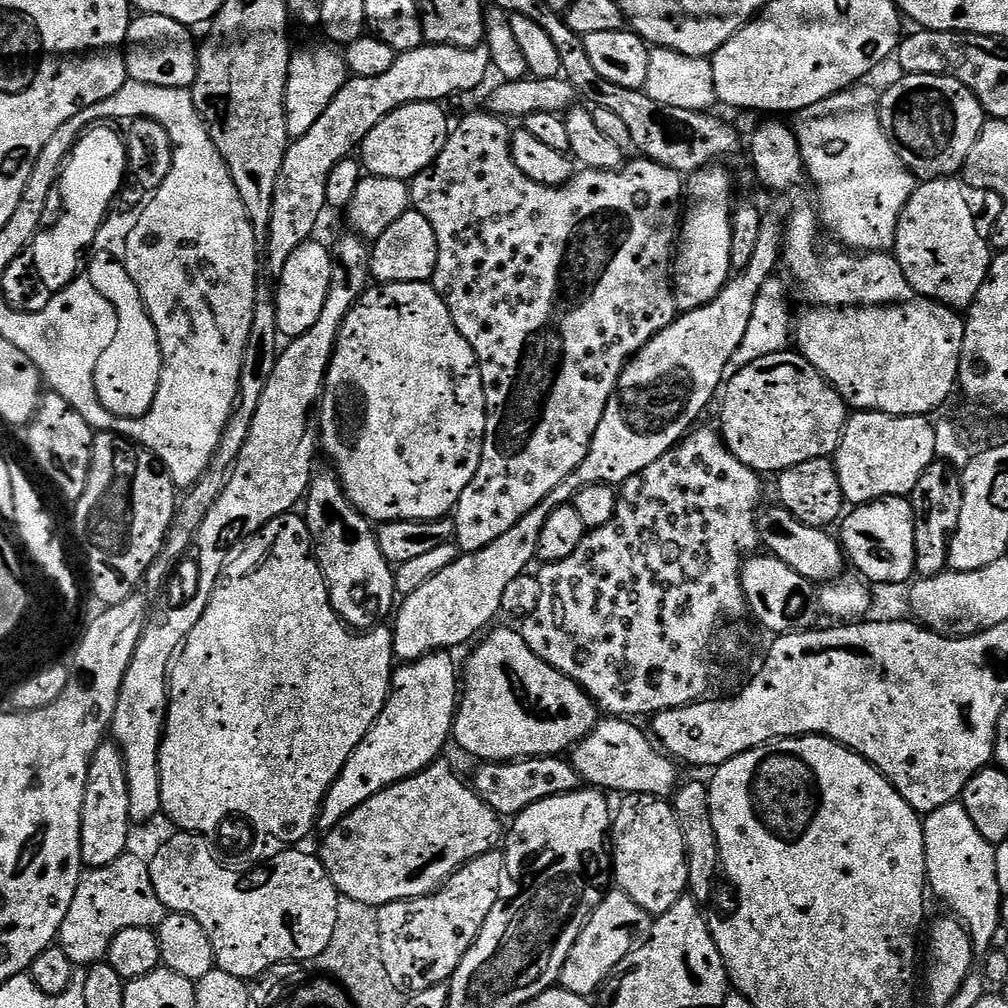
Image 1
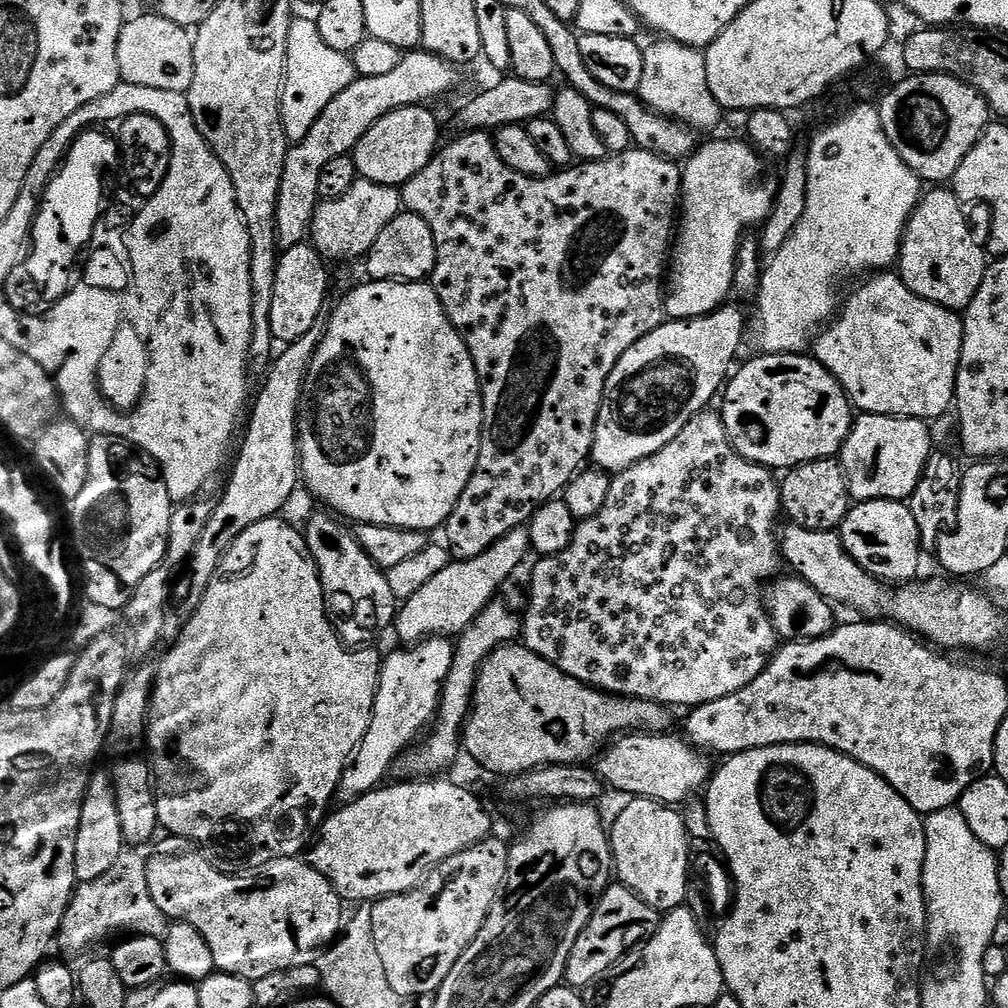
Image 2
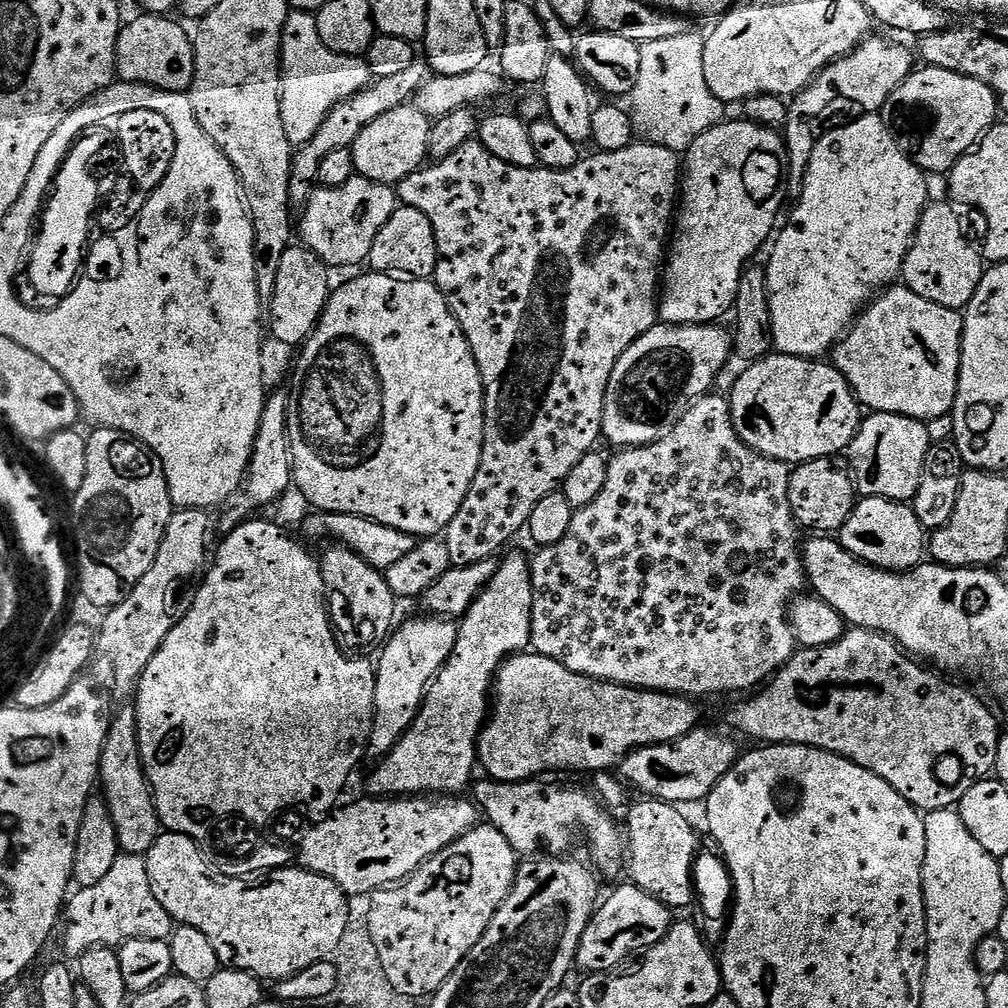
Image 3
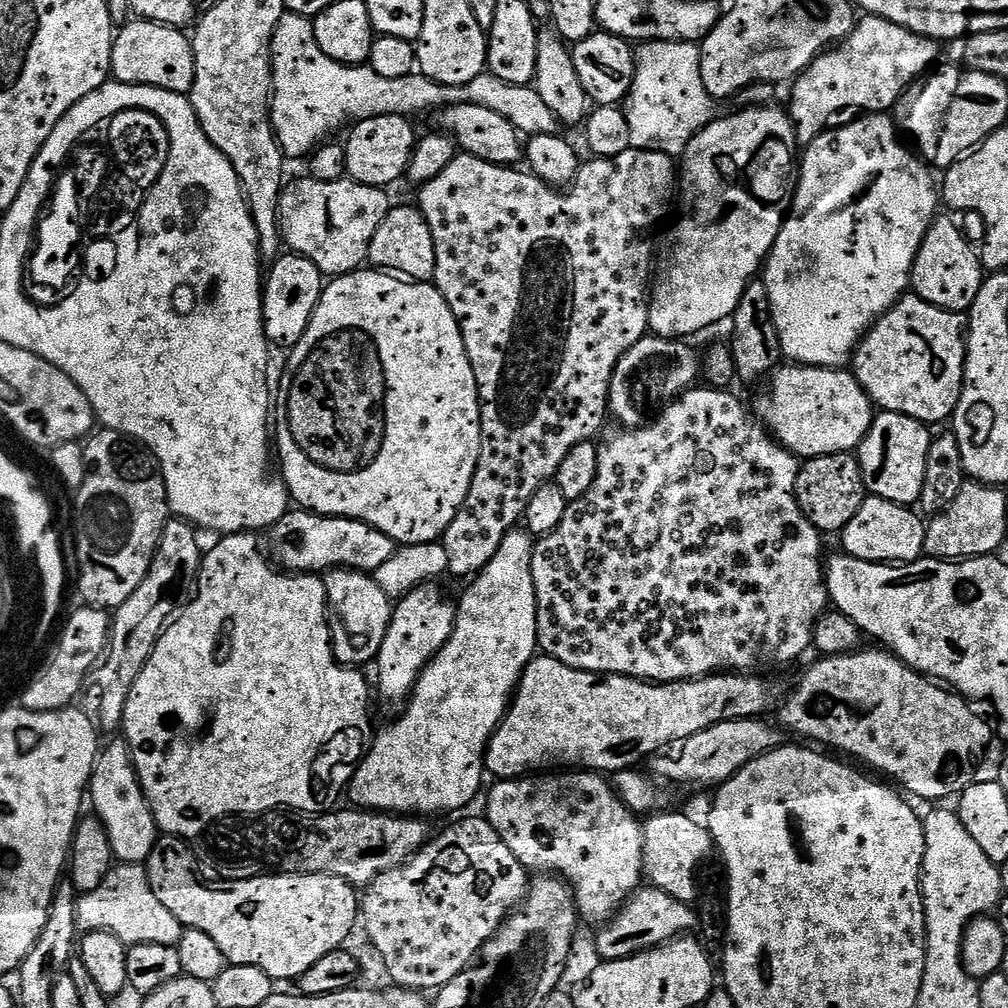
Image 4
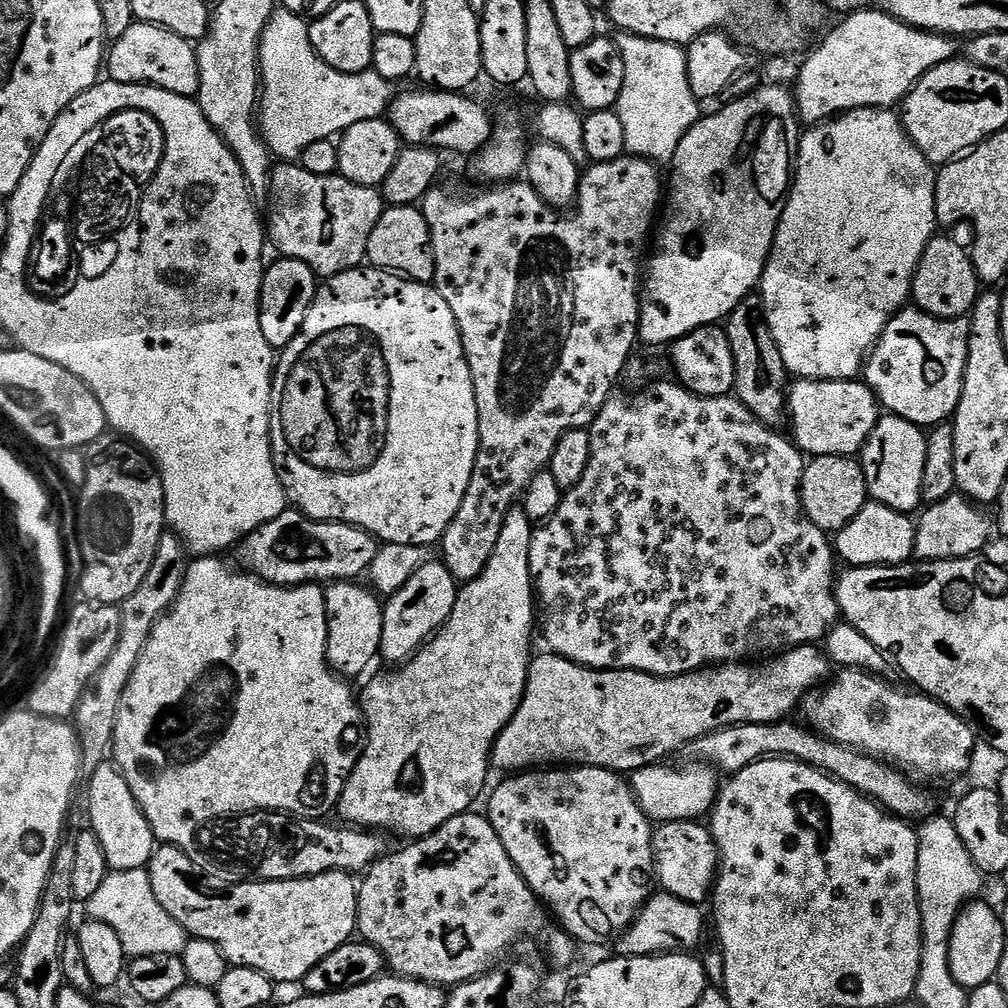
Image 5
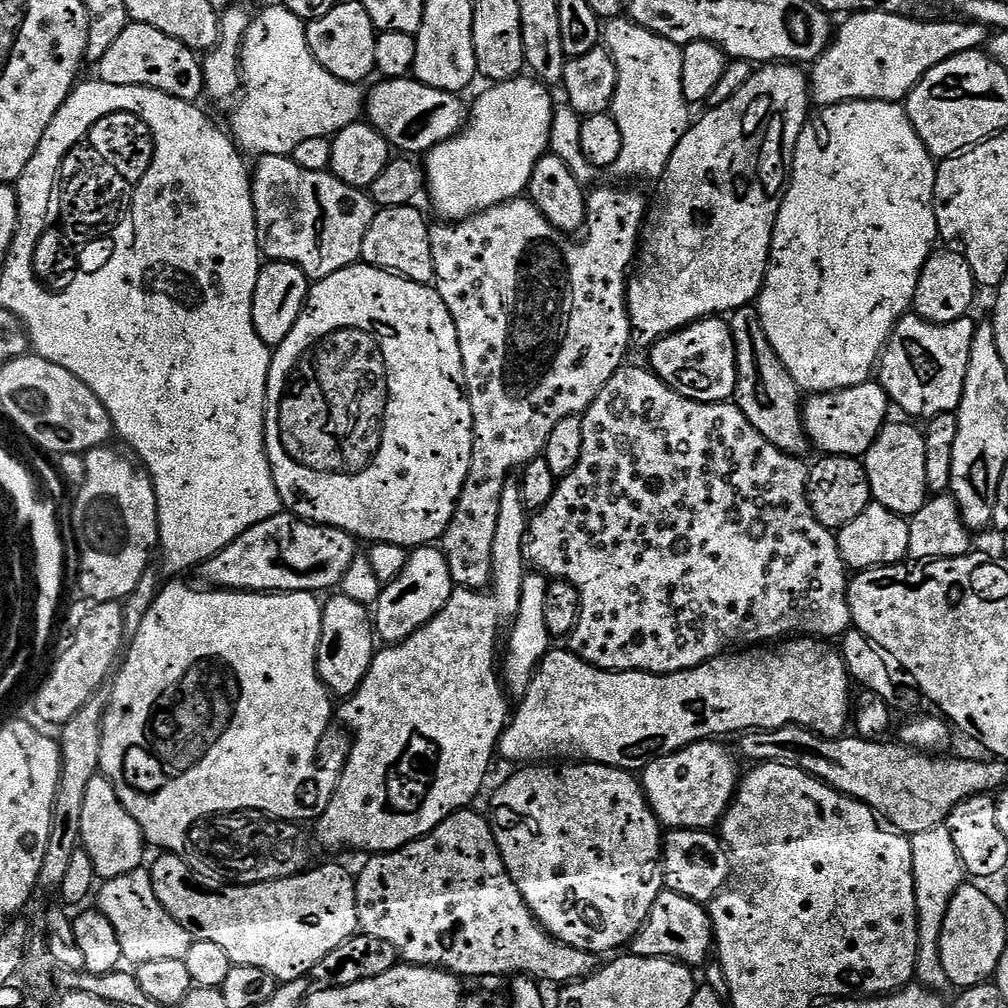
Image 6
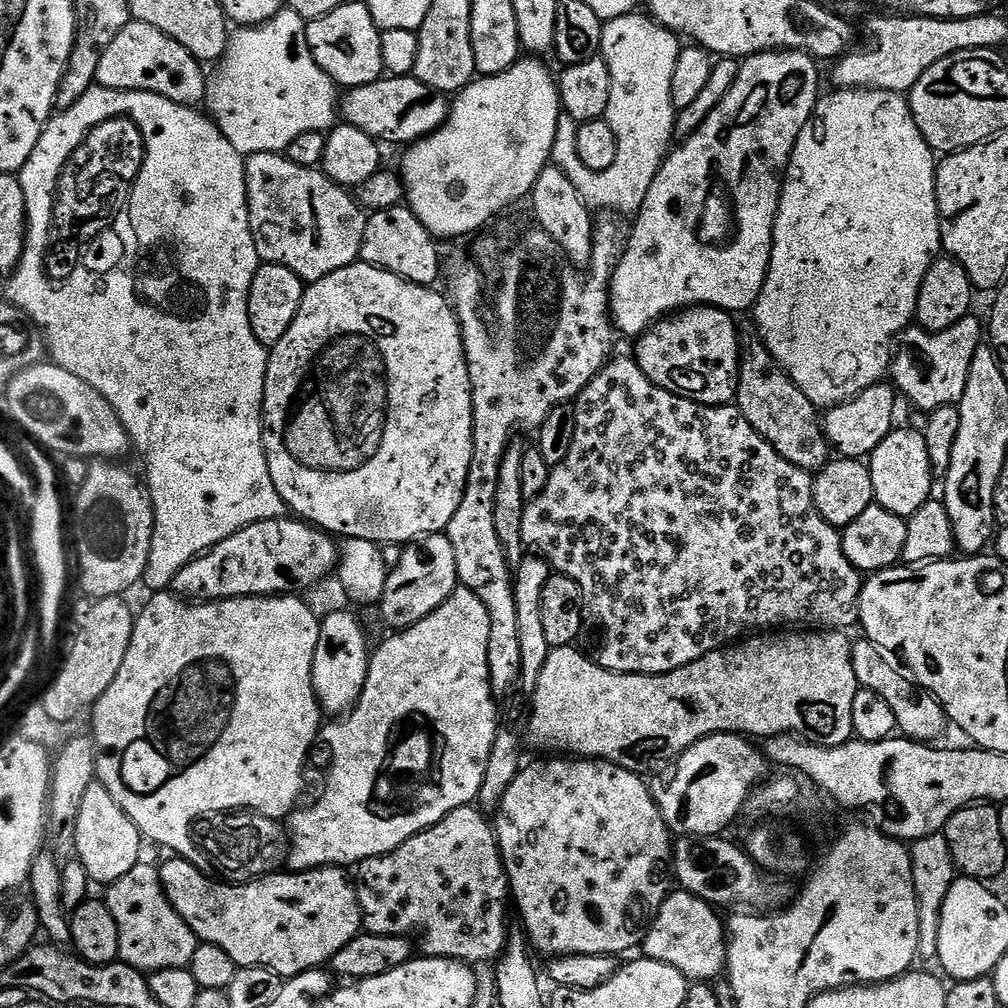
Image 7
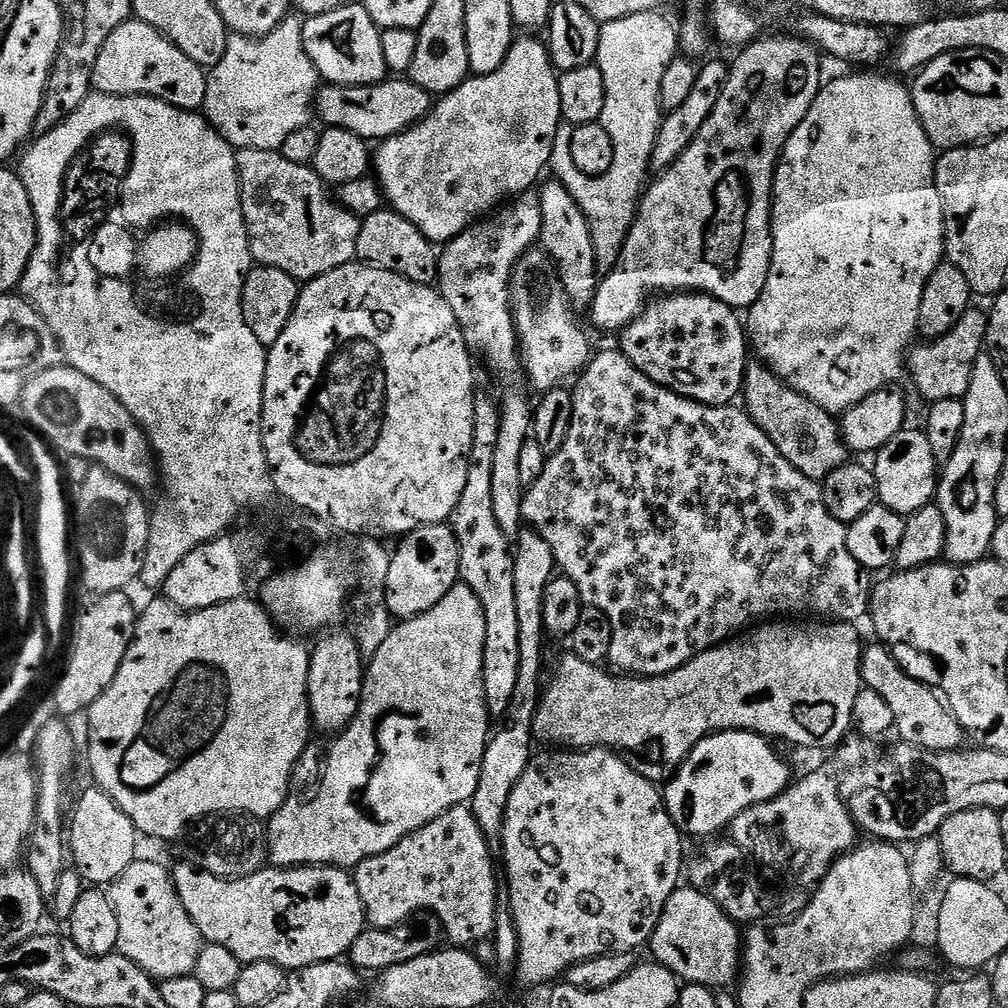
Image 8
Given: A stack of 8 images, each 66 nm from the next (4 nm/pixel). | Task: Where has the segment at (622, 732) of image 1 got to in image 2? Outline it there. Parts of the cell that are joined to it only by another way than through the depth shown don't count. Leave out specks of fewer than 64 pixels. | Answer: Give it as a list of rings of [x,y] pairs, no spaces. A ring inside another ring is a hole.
[[[650,732],[621,735],[595,761],[594,767],[609,789],[617,788],[618,791],[625,792],[625,797],[656,800],[659,804],[669,806],[683,805],[691,801],[695,797],[692,795],[699,788],[701,791],[712,779],[714,764],[708,761],[711,759],[695,744],[679,735],[672,735]]]

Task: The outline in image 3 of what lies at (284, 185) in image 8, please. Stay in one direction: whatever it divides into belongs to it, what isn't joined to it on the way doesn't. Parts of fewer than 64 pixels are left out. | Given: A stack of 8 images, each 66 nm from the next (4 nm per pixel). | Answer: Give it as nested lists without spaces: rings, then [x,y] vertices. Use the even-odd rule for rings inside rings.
[[[352,176],[350,182],[346,182],[337,188],[317,187],[308,196],[306,203],[302,205],[301,214],[298,216],[298,236],[302,239],[303,247],[309,248],[322,263],[329,269],[352,268],[355,264],[363,265],[368,259],[370,250],[374,246],[374,238],[378,238],[378,230],[390,222],[398,207],[398,197],[395,187],[390,184],[379,184],[373,180],[367,180],[365,176]]]

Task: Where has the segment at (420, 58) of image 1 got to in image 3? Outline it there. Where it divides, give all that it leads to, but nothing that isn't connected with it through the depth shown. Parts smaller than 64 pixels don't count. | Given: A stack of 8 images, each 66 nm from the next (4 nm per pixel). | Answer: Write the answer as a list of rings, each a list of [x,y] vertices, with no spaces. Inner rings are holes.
[[[417,62],[405,72],[391,78],[373,79],[361,92],[344,100],[338,106],[334,106],[334,110],[330,110],[330,114],[326,114],[326,122],[322,122],[322,126],[318,126],[318,134],[314,134],[314,138],[310,138],[310,142],[299,145],[295,149],[292,158],[292,177],[290,178],[291,203],[296,206],[306,203],[308,196],[314,191],[318,165],[333,150],[351,148],[352,143],[358,138],[358,134],[362,134],[362,130],[366,130],[366,126],[370,126],[370,122],[374,122],[374,118],[382,118],[382,114],[409,103],[416,95],[416,91],[429,79],[430,69],[427,63]]]

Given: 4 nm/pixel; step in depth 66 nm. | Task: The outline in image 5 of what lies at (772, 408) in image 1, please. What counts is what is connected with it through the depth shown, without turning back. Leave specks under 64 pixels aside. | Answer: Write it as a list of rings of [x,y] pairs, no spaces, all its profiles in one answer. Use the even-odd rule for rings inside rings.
[[[797,379],[795,383],[786,392],[786,412],[790,417],[790,424],[792,420],[790,436],[796,447],[809,457],[855,457],[863,449],[876,421],[882,415],[881,405],[872,389],[859,379]]]

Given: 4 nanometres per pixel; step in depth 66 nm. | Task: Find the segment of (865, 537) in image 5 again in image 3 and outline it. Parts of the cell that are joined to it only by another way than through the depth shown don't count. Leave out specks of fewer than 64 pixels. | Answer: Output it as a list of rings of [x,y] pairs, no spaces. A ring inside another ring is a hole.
[[[881,496],[863,497],[840,528],[838,539],[851,556],[882,572],[908,572],[926,556],[926,529],[918,522],[911,503]]]

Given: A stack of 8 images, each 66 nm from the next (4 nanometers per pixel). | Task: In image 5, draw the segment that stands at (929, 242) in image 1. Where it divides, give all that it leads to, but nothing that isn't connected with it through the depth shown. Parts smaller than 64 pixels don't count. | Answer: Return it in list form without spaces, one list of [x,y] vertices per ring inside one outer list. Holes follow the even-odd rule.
[[[943,234],[937,235],[926,246],[920,259],[920,265],[912,279],[912,295],[915,307],[943,320],[953,320],[959,316],[968,316],[976,304],[976,298],[982,291],[982,285],[976,279],[969,249],[956,240]]]

